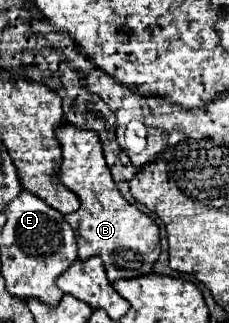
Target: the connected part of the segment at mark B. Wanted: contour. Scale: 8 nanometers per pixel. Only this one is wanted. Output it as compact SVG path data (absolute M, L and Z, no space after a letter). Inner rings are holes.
M60 125L56 129L56 137L62 147L60 181L80 197L80 209L64 215L64 221L70 223L78 243L78 257L86 261L88 257L98 255L104 261L110 283L152 273L152 265L160 255L158 227L146 213L130 205L120 195L104 161L102 143L96 131Z

